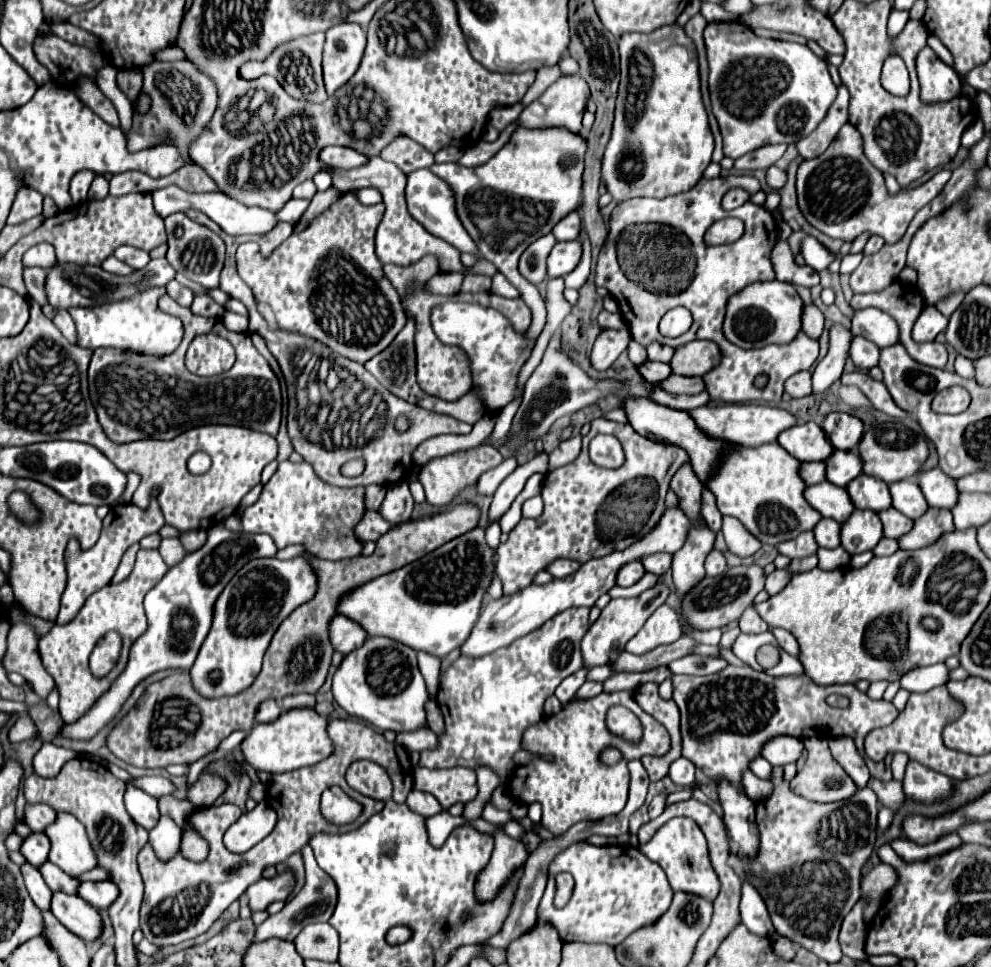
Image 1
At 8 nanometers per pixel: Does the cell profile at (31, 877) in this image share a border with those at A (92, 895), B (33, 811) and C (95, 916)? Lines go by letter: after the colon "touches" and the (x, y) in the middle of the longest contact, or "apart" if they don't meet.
A: apart
B: apart
C: touches (49, 901)

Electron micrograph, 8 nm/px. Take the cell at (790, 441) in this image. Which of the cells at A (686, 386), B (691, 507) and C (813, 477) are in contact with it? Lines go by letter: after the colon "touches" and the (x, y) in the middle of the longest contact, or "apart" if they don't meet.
A: apart
B: apart
C: touches (812, 461)

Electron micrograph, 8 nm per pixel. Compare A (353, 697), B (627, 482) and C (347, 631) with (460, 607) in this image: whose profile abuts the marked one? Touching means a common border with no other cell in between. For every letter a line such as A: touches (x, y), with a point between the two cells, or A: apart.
A: touches (395, 640)
B: touches (496, 562)
C: touches (357, 622)

